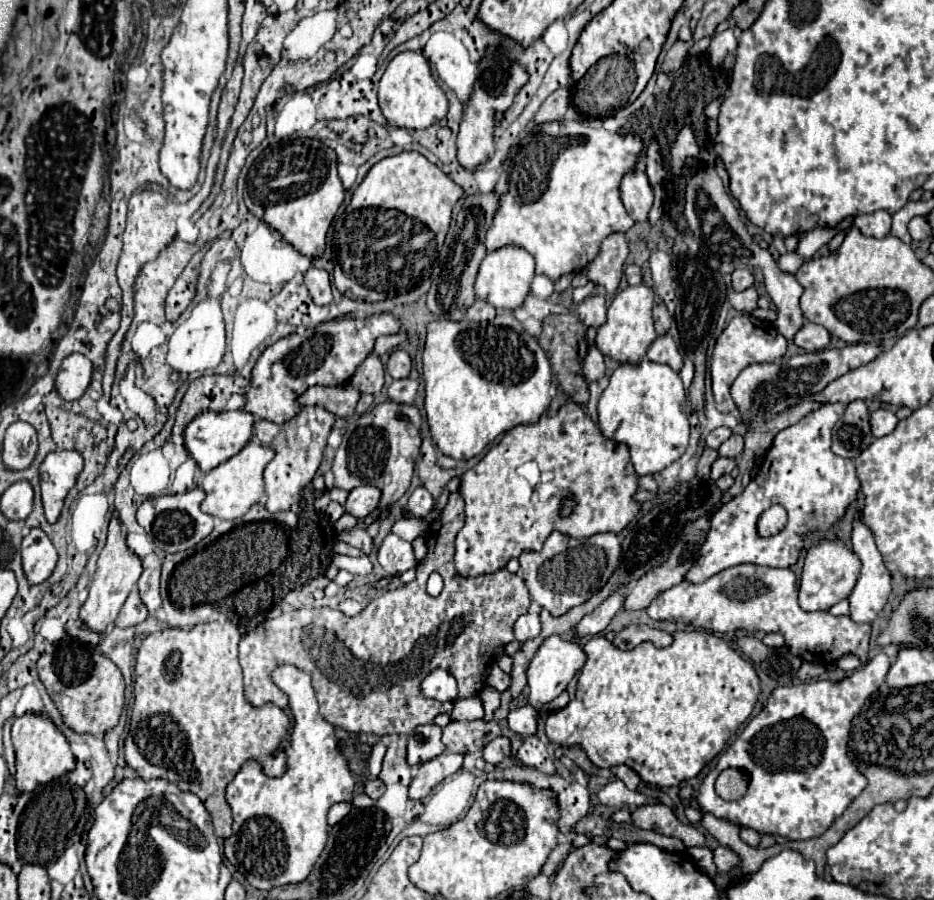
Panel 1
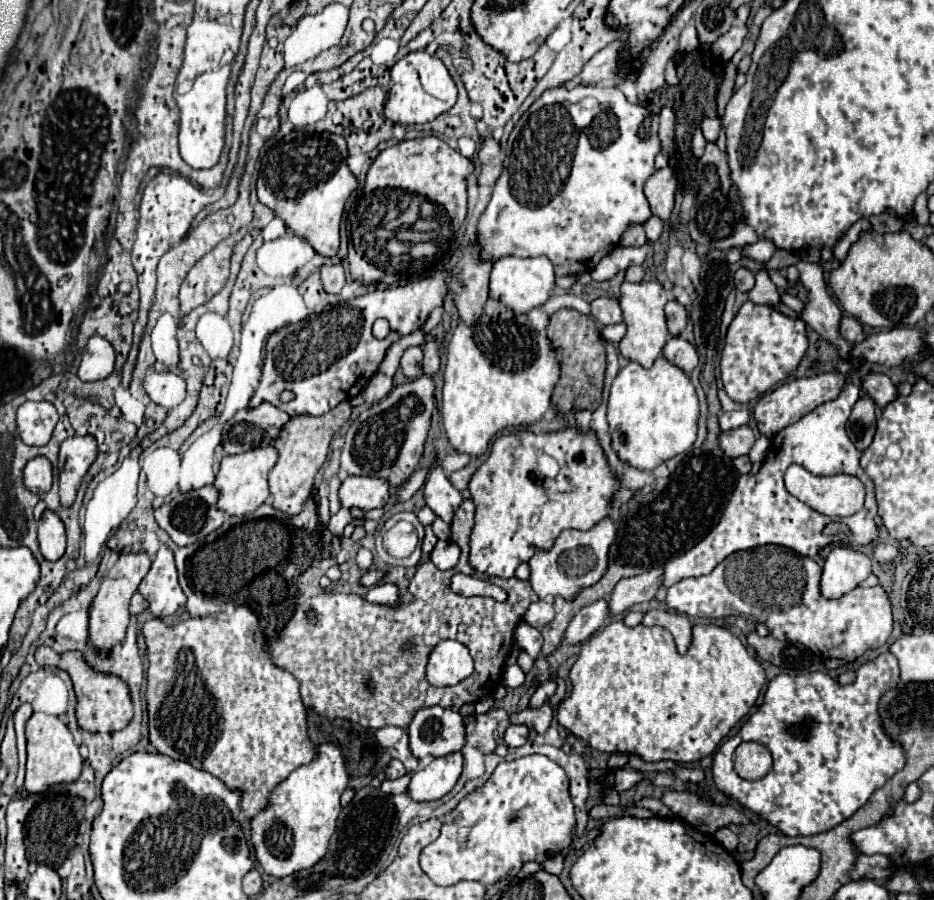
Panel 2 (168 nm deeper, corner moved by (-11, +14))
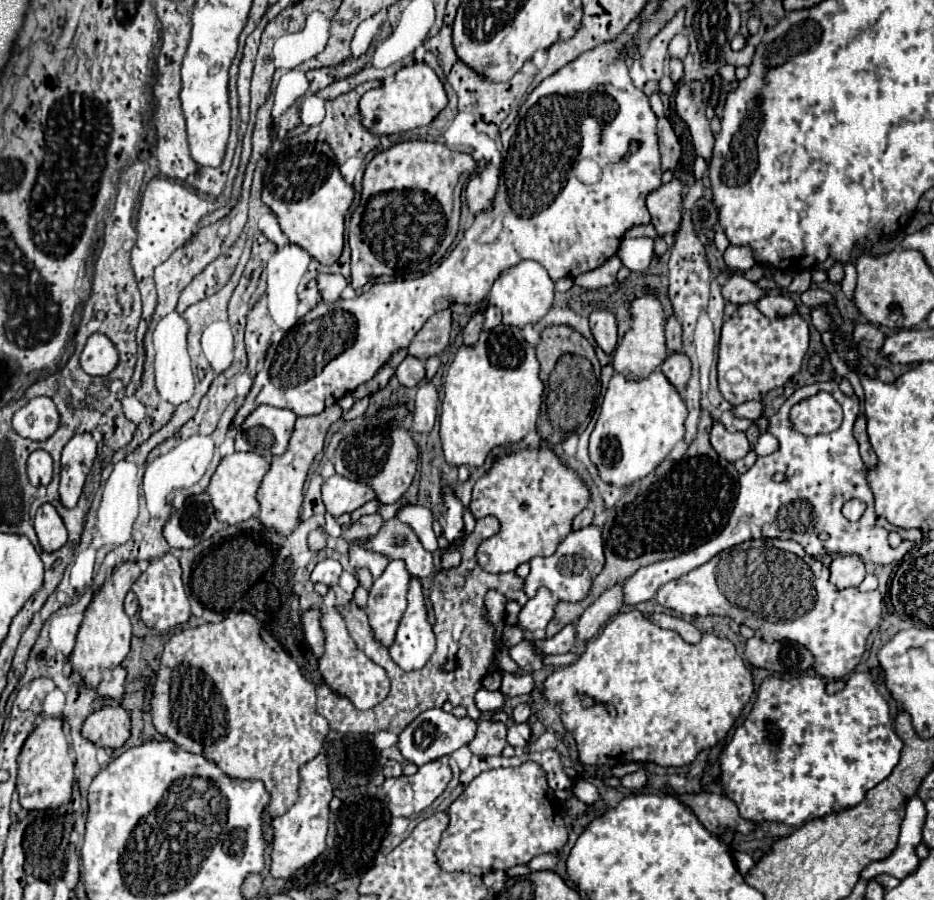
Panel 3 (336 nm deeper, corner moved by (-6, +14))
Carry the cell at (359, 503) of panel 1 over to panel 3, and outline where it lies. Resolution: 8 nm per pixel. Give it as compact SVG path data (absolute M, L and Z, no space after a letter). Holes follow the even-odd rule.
M338 474L330 476L322 486L324 506L334 518L338 518L344 512L350 514L374 498L376 498L376 492L368 484L348 480Z

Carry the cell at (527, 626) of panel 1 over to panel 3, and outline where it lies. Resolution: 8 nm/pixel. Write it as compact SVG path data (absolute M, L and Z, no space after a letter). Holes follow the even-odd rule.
M540 588L538 594L530 598L528 604L522 608L518 616L520 626L524 630L530 628L532 632L542 632L554 616L554 606L556 606L556 598L552 596L552 592L546 588Z

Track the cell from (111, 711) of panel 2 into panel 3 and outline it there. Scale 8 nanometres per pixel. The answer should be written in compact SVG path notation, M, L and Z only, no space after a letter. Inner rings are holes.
M98 708L86 718L82 736L102 748L120 748L130 738L130 716L124 708Z

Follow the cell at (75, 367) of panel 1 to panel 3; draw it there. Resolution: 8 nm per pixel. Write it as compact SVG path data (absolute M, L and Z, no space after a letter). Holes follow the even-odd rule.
M92 334L82 350L80 366L90 376L106 376L118 364L118 350L104 334Z

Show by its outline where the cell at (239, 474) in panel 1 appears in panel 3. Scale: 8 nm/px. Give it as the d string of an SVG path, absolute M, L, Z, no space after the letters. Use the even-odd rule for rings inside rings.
M234 452L234 454L222 458L222 462L218 464L218 468L210 480L210 486L208 486L208 494L212 498L214 512L220 522L238 524L238 522L244 522L258 514L260 504L256 500L256 492L258 492L258 486L260 486L264 474L268 472L268 468L270 468L270 464L254 452L246 452L246 454Z

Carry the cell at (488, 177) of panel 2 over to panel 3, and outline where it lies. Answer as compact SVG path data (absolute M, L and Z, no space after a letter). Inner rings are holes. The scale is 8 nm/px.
M486 164L482 174L478 178L472 178L466 188L466 202L470 212L478 214L486 208L490 208L490 202L498 188L498 168L492 164Z

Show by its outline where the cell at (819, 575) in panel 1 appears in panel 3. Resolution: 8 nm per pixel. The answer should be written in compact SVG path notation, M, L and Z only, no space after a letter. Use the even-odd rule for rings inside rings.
M842 554L836 556L830 564L830 584L834 584L838 590L858 586L866 576L866 568L860 556L854 554Z

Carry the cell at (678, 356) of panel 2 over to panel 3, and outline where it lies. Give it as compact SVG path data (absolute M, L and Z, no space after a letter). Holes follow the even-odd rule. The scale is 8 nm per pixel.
M670 352L660 368L676 390L684 390L686 382L690 380L690 358L684 352Z

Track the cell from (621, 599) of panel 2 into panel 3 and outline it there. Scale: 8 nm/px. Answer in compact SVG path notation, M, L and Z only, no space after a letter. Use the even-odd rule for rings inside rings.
M616 584L612 588L606 588L594 604L588 606L588 610L580 616L576 624L576 636L578 640L590 640L610 618L614 618L624 604L624 584Z

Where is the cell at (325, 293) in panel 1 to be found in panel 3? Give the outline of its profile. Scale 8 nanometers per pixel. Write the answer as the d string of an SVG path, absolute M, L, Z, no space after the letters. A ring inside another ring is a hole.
M320 274L318 276L318 288L324 298L324 302L336 302L346 288L346 278L342 274Z

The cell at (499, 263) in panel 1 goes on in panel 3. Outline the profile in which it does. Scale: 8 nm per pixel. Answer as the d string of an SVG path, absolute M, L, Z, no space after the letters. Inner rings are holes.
M522 260L512 268L506 268L492 284L488 302L502 312L502 322L510 326L524 328L530 322L538 322L552 306L554 282L548 276L546 268L534 260Z

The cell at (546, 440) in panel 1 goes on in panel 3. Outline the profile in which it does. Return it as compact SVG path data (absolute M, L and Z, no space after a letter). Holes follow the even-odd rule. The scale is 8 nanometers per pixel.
M524 448L498 456L472 488L470 510L476 518L496 516L500 530L478 546L478 564L492 574L512 572L534 556L550 556L572 530L572 520L588 506L590 492L578 472L568 468L554 450Z

